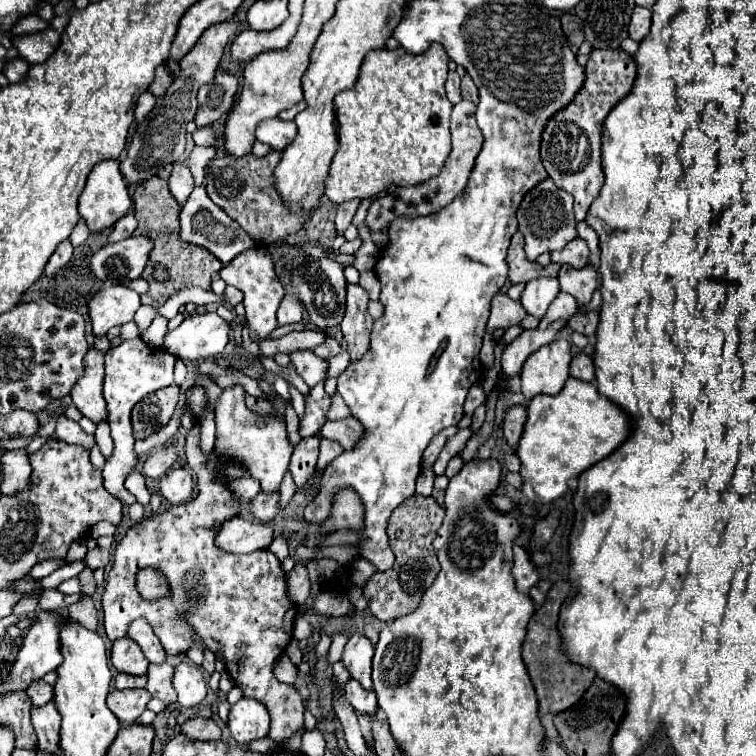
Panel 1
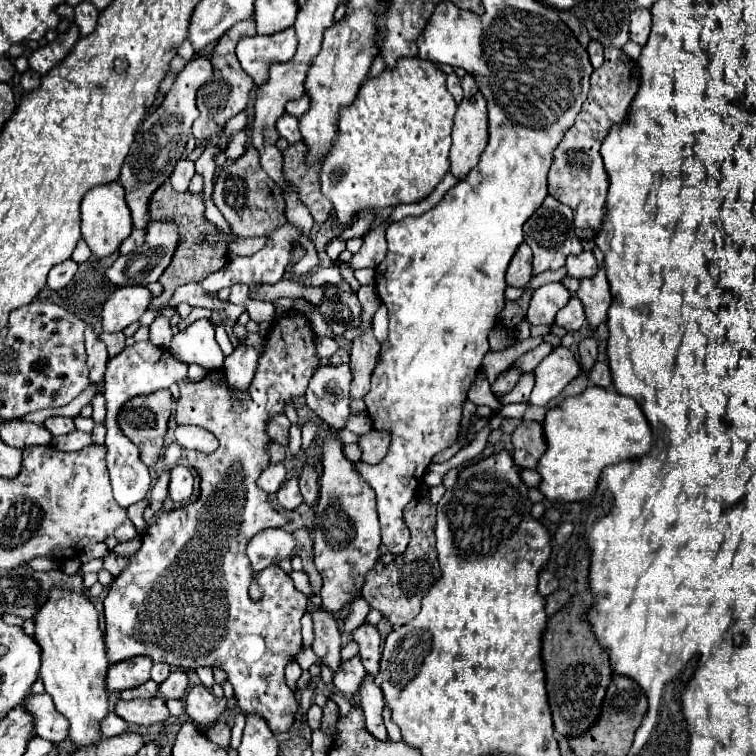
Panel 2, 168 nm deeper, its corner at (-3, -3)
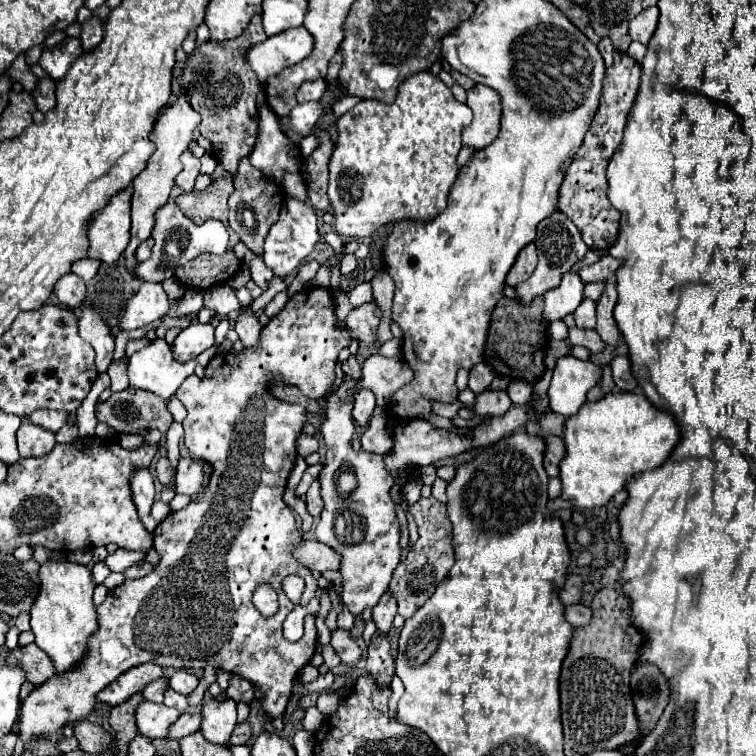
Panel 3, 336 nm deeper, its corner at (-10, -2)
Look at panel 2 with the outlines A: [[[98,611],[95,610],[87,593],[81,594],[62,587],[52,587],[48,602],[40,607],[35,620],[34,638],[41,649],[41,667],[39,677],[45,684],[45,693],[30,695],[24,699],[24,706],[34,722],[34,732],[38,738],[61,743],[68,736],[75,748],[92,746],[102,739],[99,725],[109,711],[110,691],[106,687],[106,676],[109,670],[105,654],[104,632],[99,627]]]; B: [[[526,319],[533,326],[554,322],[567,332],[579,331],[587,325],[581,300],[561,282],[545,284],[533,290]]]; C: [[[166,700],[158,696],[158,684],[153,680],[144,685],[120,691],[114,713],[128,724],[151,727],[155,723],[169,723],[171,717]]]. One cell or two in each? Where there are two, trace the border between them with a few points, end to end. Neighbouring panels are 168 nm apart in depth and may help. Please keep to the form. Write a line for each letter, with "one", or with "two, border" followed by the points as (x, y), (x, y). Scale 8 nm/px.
A: two, border (45, 693), (50, 697), (55, 708), (68, 721), (68, 735)
B: two, border (572, 294), (566, 305), (556, 313), (554, 322)
C: two, border (157, 696), (138, 698), (120, 700)

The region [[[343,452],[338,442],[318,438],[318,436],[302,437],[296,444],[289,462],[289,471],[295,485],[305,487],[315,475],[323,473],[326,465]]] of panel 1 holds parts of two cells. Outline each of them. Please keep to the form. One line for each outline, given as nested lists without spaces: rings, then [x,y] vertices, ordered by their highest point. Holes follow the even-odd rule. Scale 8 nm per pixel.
[[[318,436],[302,437],[296,444],[289,462],[289,471],[295,485],[305,487],[315,477],[316,463],[319,458],[320,438]]]
[[[322,438],[319,445],[319,458],[316,463],[315,475],[323,473],[326,465],[332,462],[334,458],[338,457],[343,452],[338,442],[334,440]]]

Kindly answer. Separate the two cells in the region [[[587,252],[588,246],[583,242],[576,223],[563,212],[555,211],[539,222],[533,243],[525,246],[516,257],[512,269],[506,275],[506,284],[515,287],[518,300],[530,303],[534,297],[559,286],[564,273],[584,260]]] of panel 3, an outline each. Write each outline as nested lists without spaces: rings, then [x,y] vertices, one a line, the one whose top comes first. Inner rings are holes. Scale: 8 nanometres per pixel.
[[[559,211],[549,214],[539,222],[533,244],[537,248],[538,265],[528,280],[515,287],[516,297],[523,303],[530,303],[534,297],[544,295],[548,290],[559,286],[564,273],[571,271],[574,264],[584,260],[588,252],[588,246],[583,242],[576,223]]]
[[[531,243],[520,251],[512,269],[506,275],[506,284],[508,286],[519,286],[521,282],[525,282],[532,276],[534,269],[538,265],[538,253],[536,246]]]

